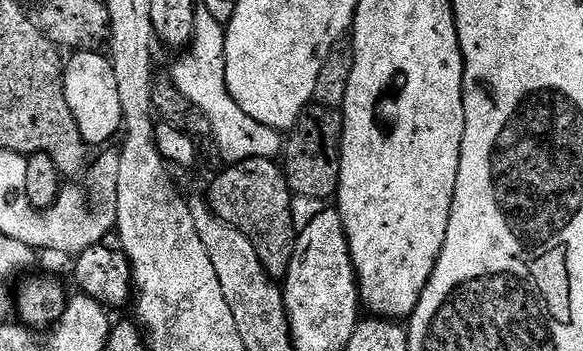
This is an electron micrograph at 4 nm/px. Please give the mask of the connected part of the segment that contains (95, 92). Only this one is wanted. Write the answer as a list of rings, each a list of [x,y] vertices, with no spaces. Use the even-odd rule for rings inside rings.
[[[78,51],[71,57],[74,58],[65,62],[62,74],[68,107],[72,107],[76,127],[80,127],[80,135],[85,139],[87,146],[106,145],[114,136],[119,136],[124,125],[114,65],[109,56],[98,51]]]

